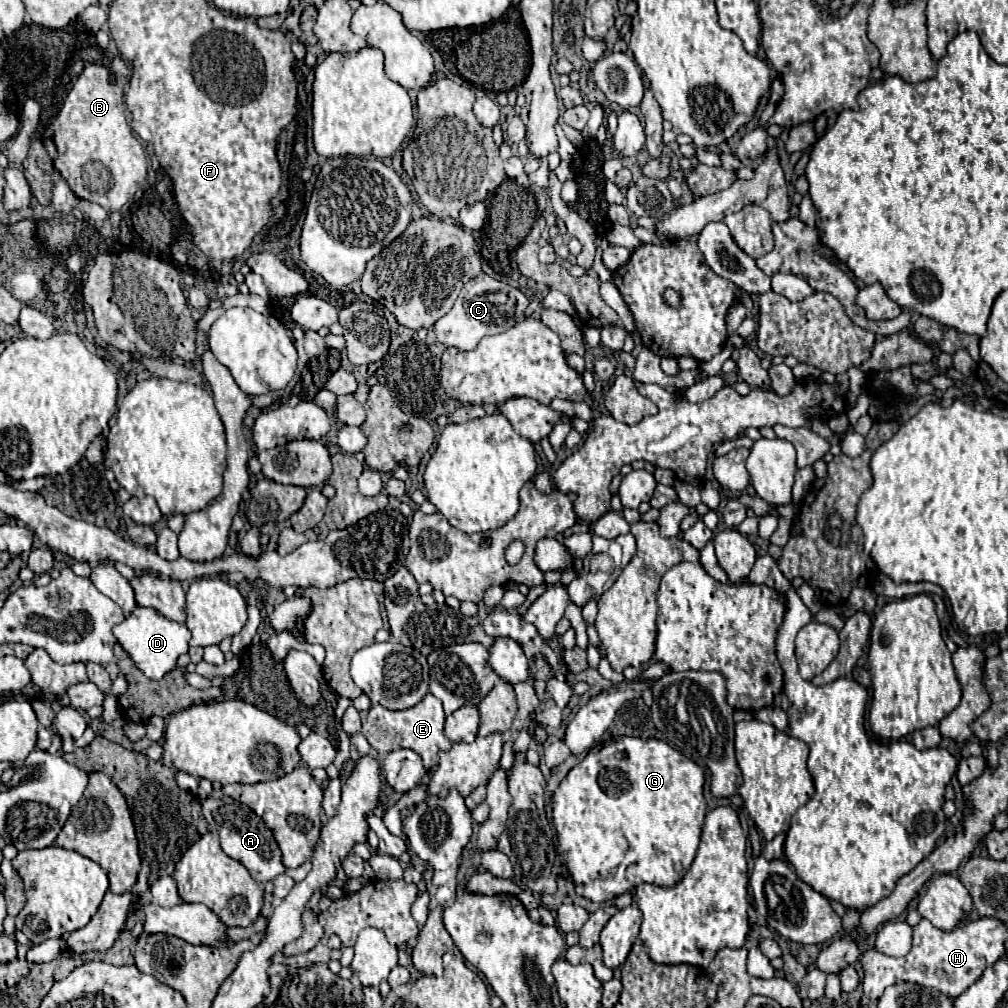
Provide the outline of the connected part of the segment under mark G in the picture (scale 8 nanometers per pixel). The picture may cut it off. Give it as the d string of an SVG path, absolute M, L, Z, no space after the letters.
M621 736L609 744L599 744L595 748L589 750L589 754L575 764L569 774L563 778L563 782L557 786L555 794L552 797L552 814L553 826L557 830L557 842L559 842L559 852L565 854L565 862L567 862L567 870L575 882L575 886L581 888L581 894L593 902L607 902L617 898L619 894L625 894L627 890L649 882L649 884L657 884L657 886L665 886L671 888L675 886L687 872L687 868L691 866L695 854L697 854L697 846L699 846L699 838L701 838L701 826L703 826L703 818L707 814L707 804L703 798L703 784L705 784L705 772L701 766L697 766L693 760L689 760L687 756L683 756L679 750L671 748L669 744L655 740L655 738L633 738L633 736Z

